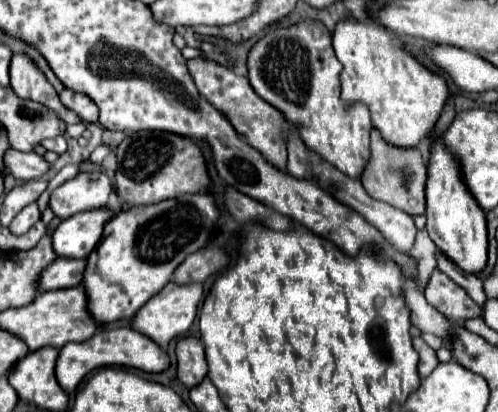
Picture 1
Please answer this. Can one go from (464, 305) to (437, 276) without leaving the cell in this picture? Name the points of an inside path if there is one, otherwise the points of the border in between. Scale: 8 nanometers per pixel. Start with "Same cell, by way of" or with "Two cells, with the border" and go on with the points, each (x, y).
Same cell, by way of (439, 289)

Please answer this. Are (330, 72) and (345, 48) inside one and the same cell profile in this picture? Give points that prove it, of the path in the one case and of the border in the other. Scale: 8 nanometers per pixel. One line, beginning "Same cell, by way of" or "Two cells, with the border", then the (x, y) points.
Two cells, with the border (332, 34), (333, 49), (336, 58), (341, 62), (342, 104), (345, 107), (352, 107), (357, 103), (367, 106), (370, 111), (373, 129)

